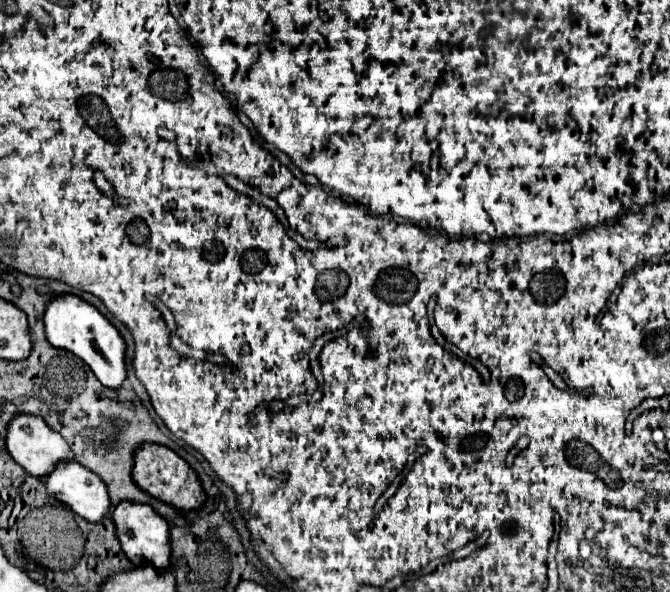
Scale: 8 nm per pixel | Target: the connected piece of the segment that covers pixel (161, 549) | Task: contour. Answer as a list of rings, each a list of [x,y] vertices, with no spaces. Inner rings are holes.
[[[123,500],[113,510],[113,520],[117,528],[119,544],[125,552],[125,556],[135,564],[149,562],[157,570],[163,570],[169,566],[169,524],[165,518],[161,518],[149,504],[131,504],[129,500]]]

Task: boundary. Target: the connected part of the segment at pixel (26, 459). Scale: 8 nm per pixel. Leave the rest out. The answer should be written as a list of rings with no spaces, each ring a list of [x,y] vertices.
[[[17,414],[11,418],[9,426],[7,426],[7,452],[11,454],[11,458],[21,464],[31,476],[45,476],[53,470],[53,466],[59,460],[69,460],[73,458],[73,452],[69,448],[69,444],[55,432],[51,430],[43,418],[35,416],[35,414]]]

